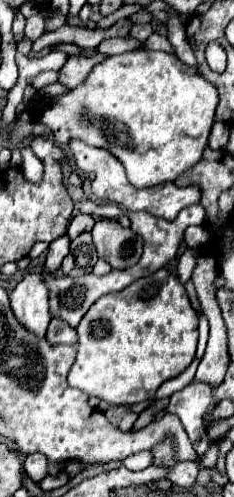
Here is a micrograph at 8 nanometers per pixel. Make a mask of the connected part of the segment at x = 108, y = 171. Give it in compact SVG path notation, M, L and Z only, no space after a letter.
M72 139L68 147L70 147L70 151L72 151L74 159L76 159L78 169L82 169L86 175L92 177L92 193L98 199L118 203L118 205L122 205L128 211L146 211L146 213L150 213L154 217L164 217L168 221L176 219L178 213L184 207L190 207L190 205L200 201L200 187L196 187L196 185L176 187L174 183L162 183L162 185L156 185L156 187L150 187L150 189L136 189L136 187L132 187L128 183L122 163L116 157L112 157L110 151L98 149L98 147L90 147L84 141L80 141L80 139Z

